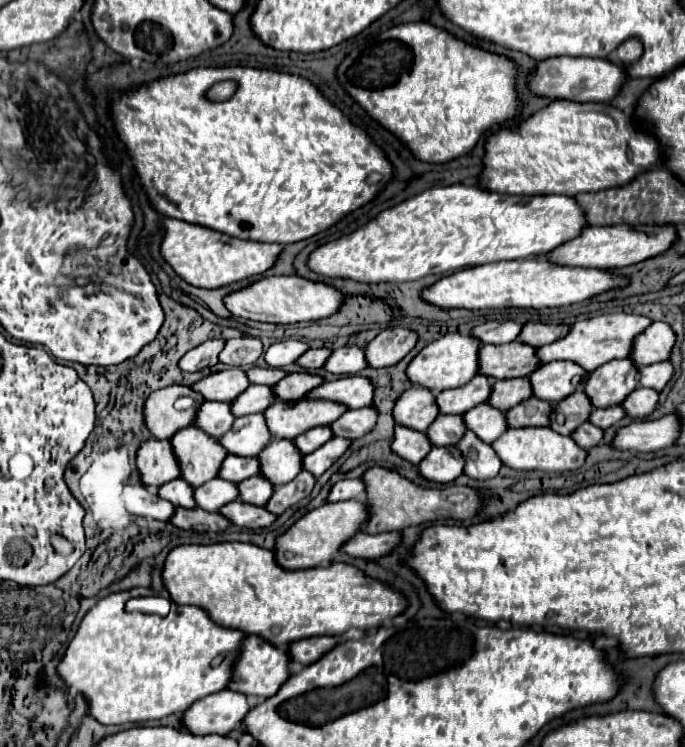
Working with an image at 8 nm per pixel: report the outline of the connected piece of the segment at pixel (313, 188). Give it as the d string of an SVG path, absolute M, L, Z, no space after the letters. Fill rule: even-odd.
M223 67L223 69L191 69L181 75L165 77L159 79L147 87L139 87L127 95L121 95L113 103L113 123L117 127L117 133L121 141L125 143L133 165L137 169L137 175L147 189L147 195L153 203L153 207L159 213L165 213L167 217L183 219L187 223L211 227L219 233L227 233L237 239L251 239L259 243L279 243L279 245L289 245L297 243L303 239L309 239L321 231L327 231L329 227L337 225L343 217L349 213L361 209L363 205L375 201L381 191L385 191L387 183L395 175L393 163L387 159L385 151L375 145L375 141L369 137L367 131L357 127L347 115L341 113L311 81L299 75L291 73L279 73L279 71L269 71L269 69L253 69L253 67ZM225 79L235 79L239 83L237 93L229 101L213 103L207 99L207 91L213 83L225 81Z

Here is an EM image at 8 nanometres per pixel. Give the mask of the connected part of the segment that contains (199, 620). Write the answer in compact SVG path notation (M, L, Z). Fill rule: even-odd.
M135 587L129 591L119 591L103 597L81 621L73 641L67 647L67 655L59 663L59 675L75 685L91 705L91 713L103 725L119 725L133 721L161 719L171 713L187 711L195 701L219 693L231 681L231 665L239 655L239 645L247 633L217 625L205 609L193 605L171 603L167 617L127 613L125 603L131 597L143 597L155 593L145 587Z

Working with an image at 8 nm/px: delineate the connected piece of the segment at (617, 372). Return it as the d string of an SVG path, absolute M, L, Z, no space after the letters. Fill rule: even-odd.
M631 359L609 361L587 375L585 389L595 407L621 405L637 389L639 369Z

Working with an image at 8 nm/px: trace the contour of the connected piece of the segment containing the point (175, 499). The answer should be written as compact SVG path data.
M173 479L159 487L159 497L171 501L175 507L193 507L195 497L193 497L193 487L187 485L183 479Z

